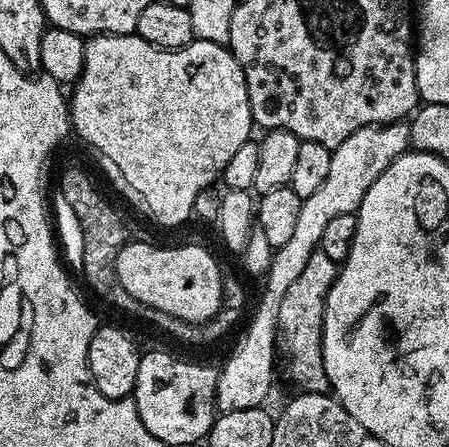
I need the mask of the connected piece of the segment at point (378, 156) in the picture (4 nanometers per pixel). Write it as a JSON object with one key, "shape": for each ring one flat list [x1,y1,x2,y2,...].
{"shape":[[409,123,373,124,367,128,356,130,356,134,348,134,340,146,332,150,332,163,328,170,328,178,306,200,301,201,296,214,296,226,288,242,277,245,274,257,270,259,270,271,264,277,266,289,262,292,262,301,246,328,246,333,234,344,226,365,218,372,214,402,219,413,232,410,248,410,265,405,266,395,274,384,274,360,276,364,276,329,278,327,278,311,288,286,296,282,296,277,304,270,308,258,319,251,324,230,328,222,339,214,357,213,360,202,364,202,364,194,368,194,368,186,396,162,410,148]]}

